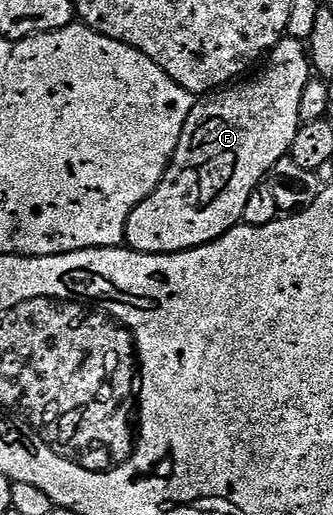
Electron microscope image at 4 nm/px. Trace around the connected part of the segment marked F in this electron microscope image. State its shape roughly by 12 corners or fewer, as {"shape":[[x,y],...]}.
{"shape":[[283,38],[259,76],[207,95],[135,252],[187,252],[238,227],[290,154],[312,77]]}

